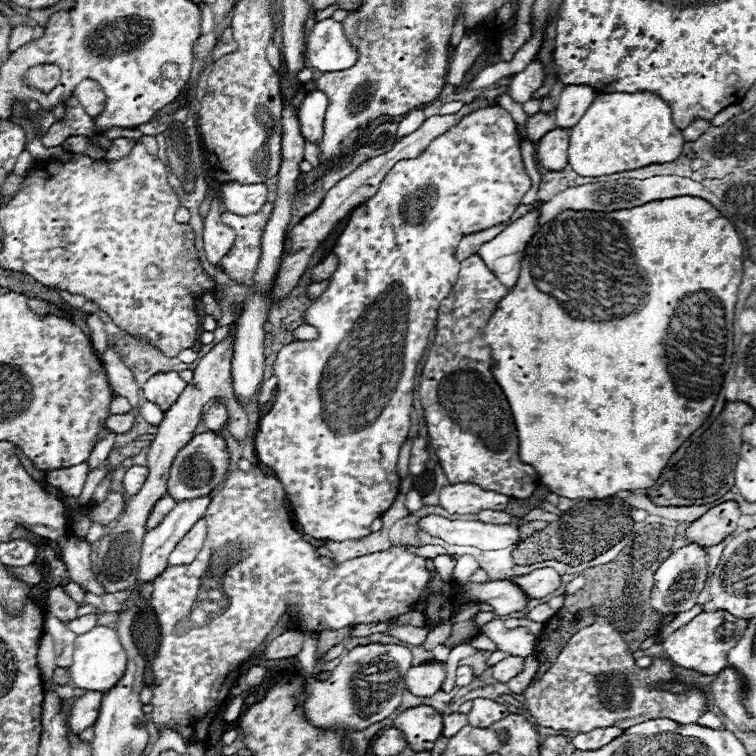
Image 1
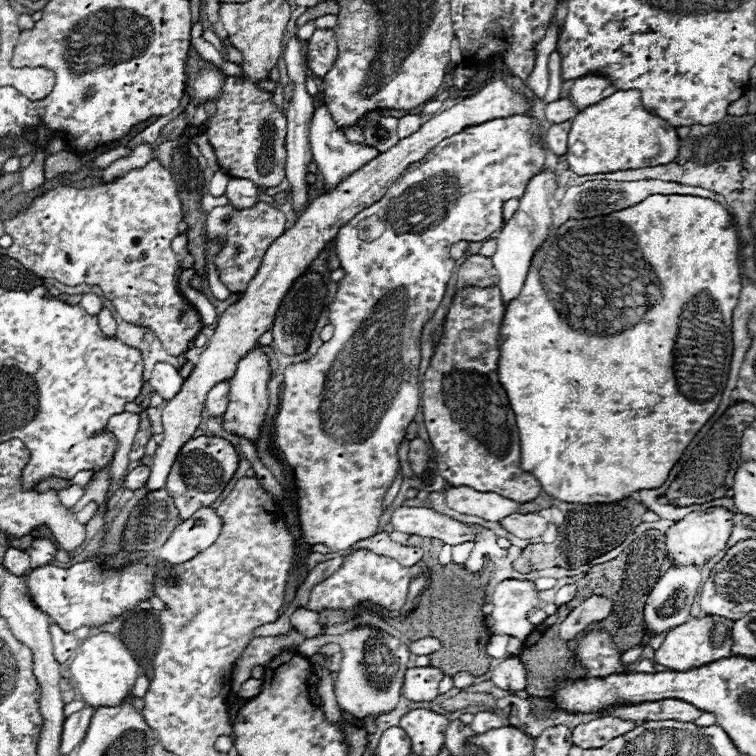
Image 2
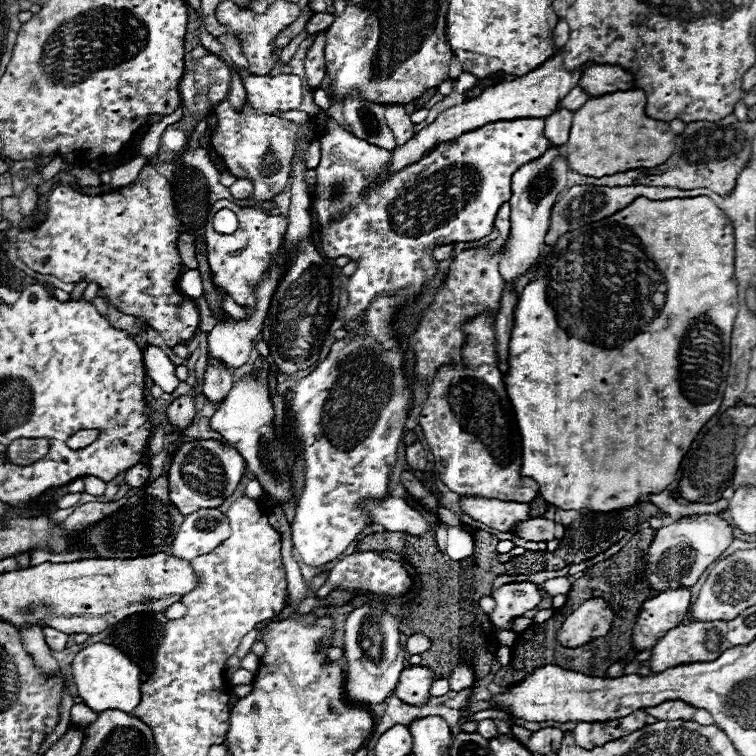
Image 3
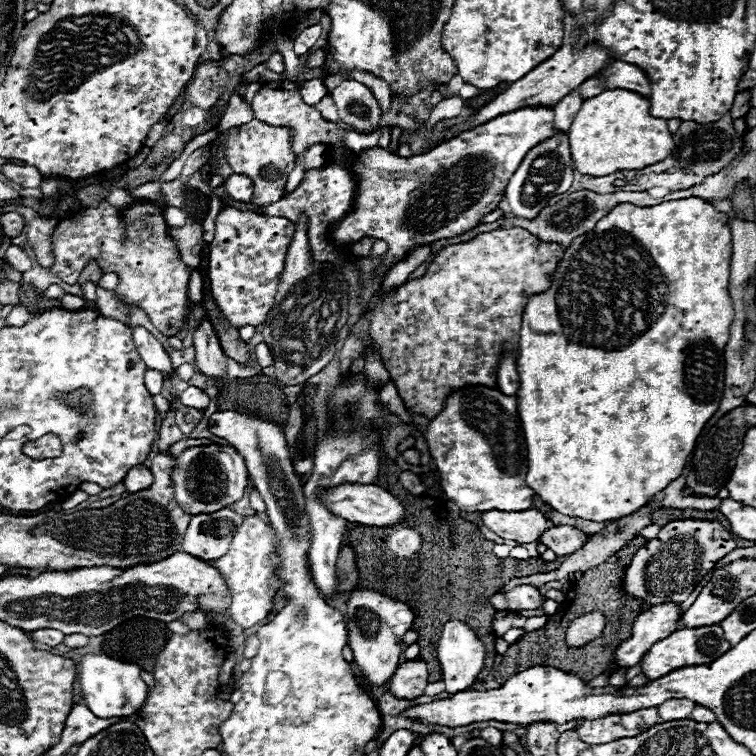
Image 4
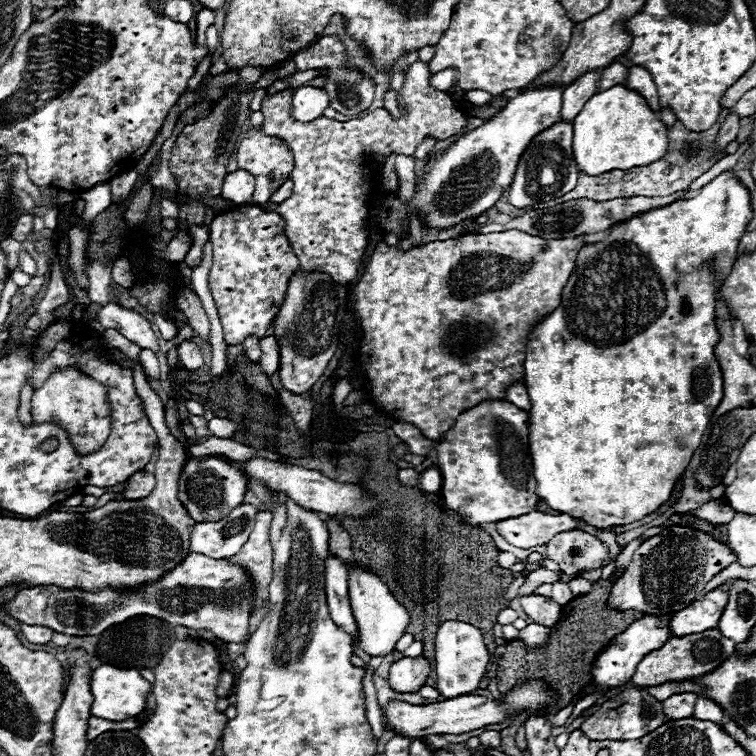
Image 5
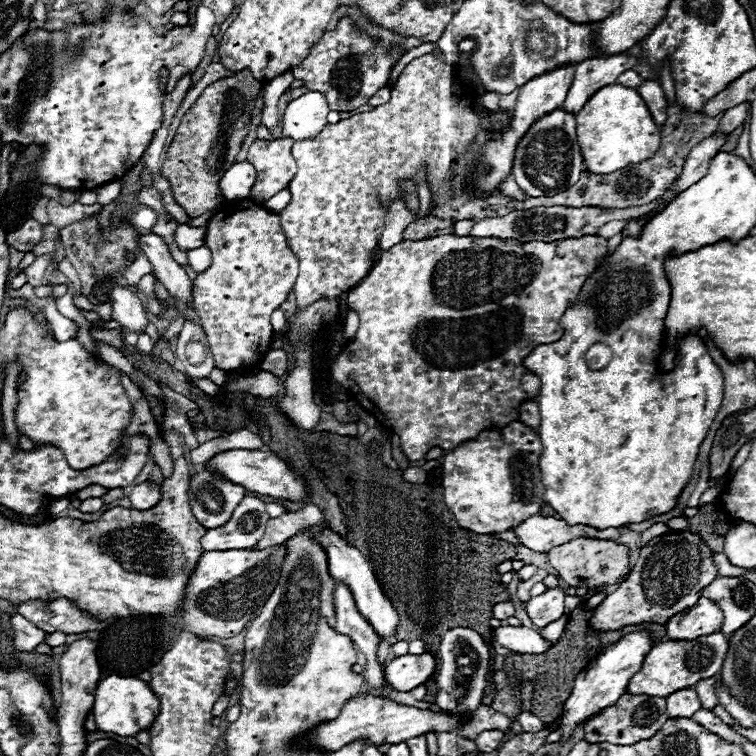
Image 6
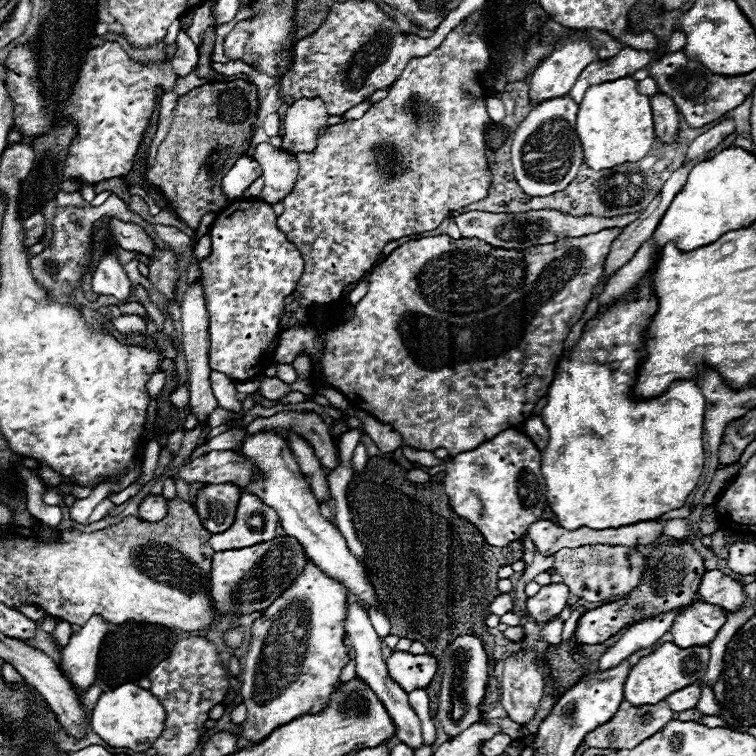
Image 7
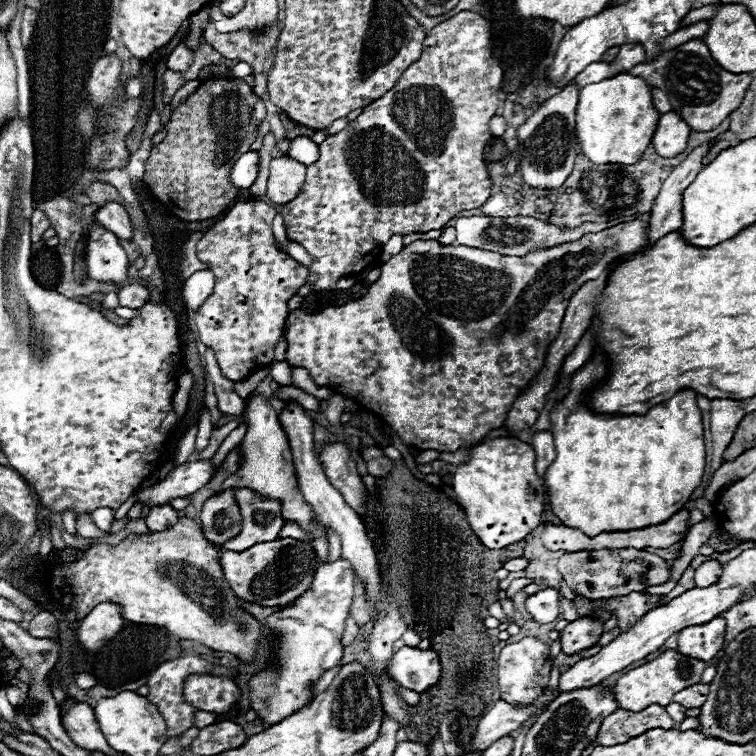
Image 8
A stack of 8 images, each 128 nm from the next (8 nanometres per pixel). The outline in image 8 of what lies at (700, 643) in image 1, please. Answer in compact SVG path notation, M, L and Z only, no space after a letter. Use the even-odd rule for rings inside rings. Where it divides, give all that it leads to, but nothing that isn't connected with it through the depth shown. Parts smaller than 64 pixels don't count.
M666 650L660 658L656 658L652 662L646 662L640 668L634 668L634 670L626 672L622 678L618 678L612 692L614 692L616 702L620 702L620 708L624 708L624 710L640 712L644 708L648 708L650 704L668 706L676 692L684 690L684 686L692 686L692 684L700 682L700 676L702 676L704 668L706 668L706 664L702 660L684 656L676 650Z

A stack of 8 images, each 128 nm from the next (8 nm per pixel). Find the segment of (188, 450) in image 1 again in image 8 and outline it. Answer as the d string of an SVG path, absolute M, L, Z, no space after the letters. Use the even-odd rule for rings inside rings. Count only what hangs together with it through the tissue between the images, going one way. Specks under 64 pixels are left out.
M232 490L216 494L204 502L204 508L200 512L200 524L204 536L216 546L222 546L224 542L240 534L242 514Z

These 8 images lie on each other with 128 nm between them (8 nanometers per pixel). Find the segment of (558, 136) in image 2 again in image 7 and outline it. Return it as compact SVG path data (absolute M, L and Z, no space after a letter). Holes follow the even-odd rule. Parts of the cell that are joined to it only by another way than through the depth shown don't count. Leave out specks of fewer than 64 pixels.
M624 46L614 58L608 60L598 60L588 64L580 78L576 80L576 84L570 90L572 100L580 102L584 98L584 92L588 86L592 84L600 84L600 82L610 82L616 78L624 78L624 76L632 76L636 70L644 68L650 62L650 54L646 50L634 50L630 46Z

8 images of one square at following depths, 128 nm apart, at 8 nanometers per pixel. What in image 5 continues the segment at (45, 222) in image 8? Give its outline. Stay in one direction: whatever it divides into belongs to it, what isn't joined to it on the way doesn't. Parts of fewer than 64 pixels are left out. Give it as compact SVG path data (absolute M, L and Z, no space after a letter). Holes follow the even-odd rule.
M24 214L24 216L20 216L18 222L16 222L16 226L14 226L14 230L12 230L12 238L18 240L18 242L24 242L26 236L32 232L32 228L34 228L32 216L30 216L30 214Z

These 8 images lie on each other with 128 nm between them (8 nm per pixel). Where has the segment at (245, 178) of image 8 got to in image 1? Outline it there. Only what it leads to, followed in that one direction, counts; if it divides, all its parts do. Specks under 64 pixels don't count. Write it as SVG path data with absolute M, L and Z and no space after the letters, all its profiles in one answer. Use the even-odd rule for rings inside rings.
M228 182L222 186L222 204L228 212L248 216L262 208L266 202L266 184L238 184Z

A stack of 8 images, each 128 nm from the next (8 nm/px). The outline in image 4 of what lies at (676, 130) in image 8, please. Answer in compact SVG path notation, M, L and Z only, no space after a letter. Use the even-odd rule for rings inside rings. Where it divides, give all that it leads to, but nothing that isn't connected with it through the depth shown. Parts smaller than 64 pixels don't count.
M616 60L610 66L606 66L600 74L606 76L606 86L608 88L632 90L632 92L638 92L646 98L650 98L650 94L652 94L652 86L648 82L648 76L638 66Z

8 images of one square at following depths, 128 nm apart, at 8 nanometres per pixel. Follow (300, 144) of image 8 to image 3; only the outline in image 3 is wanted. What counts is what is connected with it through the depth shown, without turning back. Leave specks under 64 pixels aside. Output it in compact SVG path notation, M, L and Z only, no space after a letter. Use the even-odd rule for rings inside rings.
M324 34L312 44L312 48L306 54L306 78L308 86L312 90L318 90L326 76L326 62L324 62Z

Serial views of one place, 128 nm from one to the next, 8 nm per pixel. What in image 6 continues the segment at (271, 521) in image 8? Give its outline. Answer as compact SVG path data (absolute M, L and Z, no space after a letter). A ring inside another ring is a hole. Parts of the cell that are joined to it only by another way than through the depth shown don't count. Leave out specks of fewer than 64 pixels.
M244 496L240 506L236 506L230 522L206 532L202 538L202 548L206 552L252 548L264 536L268 520L270 516L266 512L266 502L256 496Z

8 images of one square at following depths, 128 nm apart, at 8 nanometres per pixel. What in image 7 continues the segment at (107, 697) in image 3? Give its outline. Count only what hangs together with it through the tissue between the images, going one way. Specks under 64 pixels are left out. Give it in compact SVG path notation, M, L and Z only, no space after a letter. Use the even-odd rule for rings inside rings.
M122 684L110 692L100 694L94 712L90 716L92 730L112 748L130 748L134 752L146 752L152 748L152 742L160 738L164 730L164 708L150 690L144 690L136 684Z

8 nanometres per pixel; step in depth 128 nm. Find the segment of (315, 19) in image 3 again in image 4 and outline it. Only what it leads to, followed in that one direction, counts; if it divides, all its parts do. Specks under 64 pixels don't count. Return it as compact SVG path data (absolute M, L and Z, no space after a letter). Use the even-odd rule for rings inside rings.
M320 24L310 26L310 28L304 28L304 30L300 32L300 36L294 40L294 52L296 52L298 56L306 54L306 52L316 44L316 40L320 38L320 32L322 32Z

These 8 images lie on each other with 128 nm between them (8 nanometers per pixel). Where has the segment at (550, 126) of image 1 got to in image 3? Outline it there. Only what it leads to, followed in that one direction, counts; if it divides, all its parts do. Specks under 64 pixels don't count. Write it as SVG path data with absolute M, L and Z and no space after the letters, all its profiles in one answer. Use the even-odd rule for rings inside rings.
M572 88L562 100L560 100L560 108L566 108L566 110L572 110L572 112L576 112L586 100L588 100L590 96L582 90L582 88Z

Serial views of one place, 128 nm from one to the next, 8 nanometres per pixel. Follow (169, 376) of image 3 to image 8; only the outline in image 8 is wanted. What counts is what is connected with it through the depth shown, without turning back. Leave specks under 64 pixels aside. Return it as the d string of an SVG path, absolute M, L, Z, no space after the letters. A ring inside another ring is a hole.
M94 204L82 208L82 218L90 224L86 240L86 266L88 276L102 282L124 282L128 276L128 256L120 246L116 234L104 230L92 220Z

